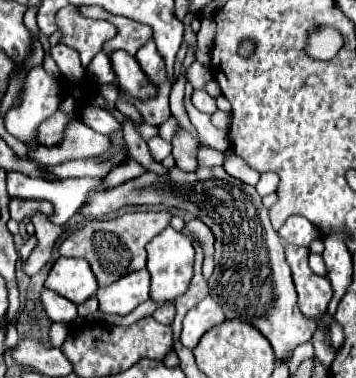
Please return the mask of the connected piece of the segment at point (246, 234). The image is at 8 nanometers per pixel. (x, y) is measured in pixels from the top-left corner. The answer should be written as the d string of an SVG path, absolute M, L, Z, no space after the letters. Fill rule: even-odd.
M173 167L169 171L169 175L165 175L165 177L159 177L151 171L147 171L141 177L127 181L127 199L125 199L125 193L123 193L123 201L121 201L119 189L113 189L115 199L111 201L111 205L107 205L107 201L97 201L97 197L103 197L103 195L95 195L95 199L85 205L83 213L73 215L67 221L67 225L75 227L75 225L79 225L87 219L103 219L109 213L109 209L113 213L125 203L127 205L143 205L143 203L167 205L167 207L191 211L195 217L199 217L215 235L215 271L209 279L209 295L217 299L217 303L225 311L227 319L243 319L243 321L255 325L269 339L277 359L283 359L299 343L309 341L321 323L329 325L331 319L327 315L325 315L325 321L303 317L303 313L297 307L297 293L295 293L295 285L293 285L293 279L291 279L291 269L285 263L281 237L269 223L269 209L265 209L265 205L261 203L261 197L255 191L255 187L251 187L251 185L239 181L239 179L233 179L231 175L227 175L227 171L223 167L207 167L207 169L197 167L193 173L183 173L177 167Z

